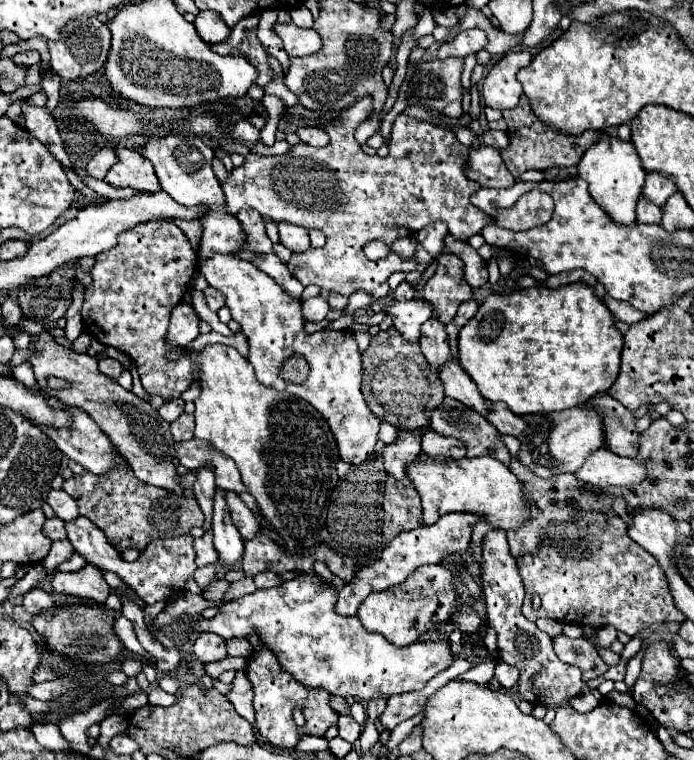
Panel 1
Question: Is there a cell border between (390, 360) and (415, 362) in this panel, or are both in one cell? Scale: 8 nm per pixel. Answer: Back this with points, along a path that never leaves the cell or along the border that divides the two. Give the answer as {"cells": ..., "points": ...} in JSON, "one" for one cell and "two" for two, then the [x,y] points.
{"cells":"one","points":[[403,362]]}

